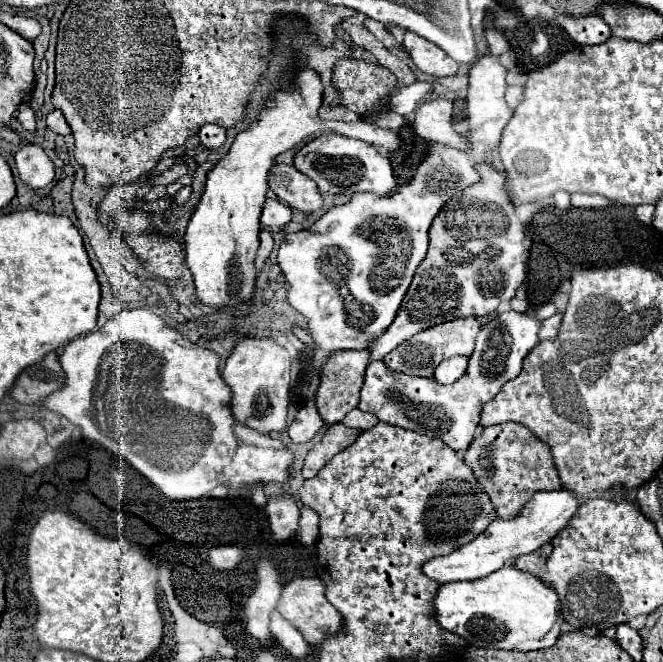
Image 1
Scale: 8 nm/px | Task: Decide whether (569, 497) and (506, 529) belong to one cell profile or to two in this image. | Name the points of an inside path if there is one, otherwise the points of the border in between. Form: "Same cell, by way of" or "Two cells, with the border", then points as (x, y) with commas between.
Same cell, by way of (521, 527)

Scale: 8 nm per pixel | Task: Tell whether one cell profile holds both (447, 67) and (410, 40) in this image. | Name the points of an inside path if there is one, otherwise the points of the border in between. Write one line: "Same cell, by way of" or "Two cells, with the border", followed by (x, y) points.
Same cell, by way of (441, 64)

